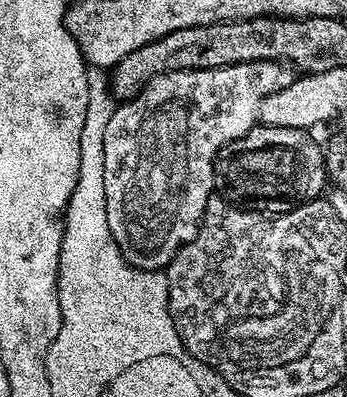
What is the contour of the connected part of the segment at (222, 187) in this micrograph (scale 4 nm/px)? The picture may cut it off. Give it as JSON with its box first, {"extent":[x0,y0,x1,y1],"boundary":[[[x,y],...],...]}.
{"extent":[215,125,328,217],"boundary":[[[256,125],[245,137],[234,139],[220,149],[215,159],[217,191],[228,203],[244,207],[247,211],[262,211],[272,217],[284,215],[302,203],[311,203],[324,194],[323,186],[328,186],[327,161],[322,146],[315,144],[314,134],[304,129],[292,127],[268,127]]]}

